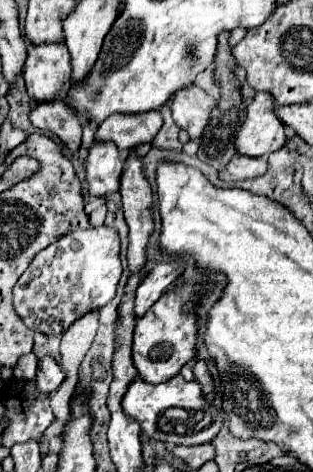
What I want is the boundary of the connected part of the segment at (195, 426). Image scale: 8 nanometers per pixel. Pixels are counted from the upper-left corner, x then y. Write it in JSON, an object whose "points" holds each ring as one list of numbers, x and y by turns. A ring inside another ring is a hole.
{"points":[[180,375,158,385,150,385,150,383,144,383,142,379,136,379,128,387,122,407,128,417,140,423,144,435,158,439,162,443,172,443,172,445,210,443,214,435,218,435,224,423,224,417,220,415,218,407,204,399,202,387,196,381,184,381,184,377]]}

